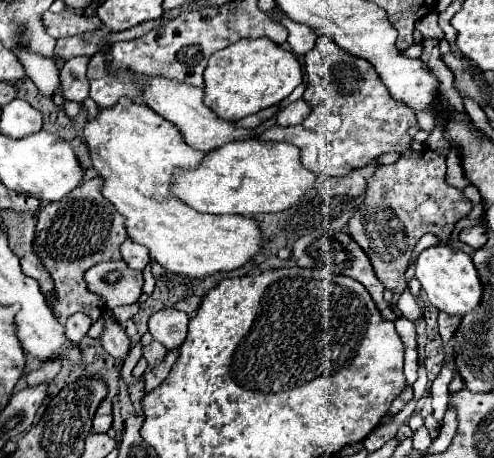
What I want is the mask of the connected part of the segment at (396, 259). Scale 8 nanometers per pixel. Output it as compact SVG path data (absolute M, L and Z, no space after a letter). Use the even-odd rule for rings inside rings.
M408 151L398 163L380 167L374 177L368 181L366 201L358 213L350 219L350 235L372 261L378 281L400 297L406 291L406 269L414 253L416 243L422 235L434 233L440 241L448 241L454 223L466 217L472 209L472 203L464 197L462 191L450 187L444 181L446 159L434 151ZM372 209L378 209L372 217Z

